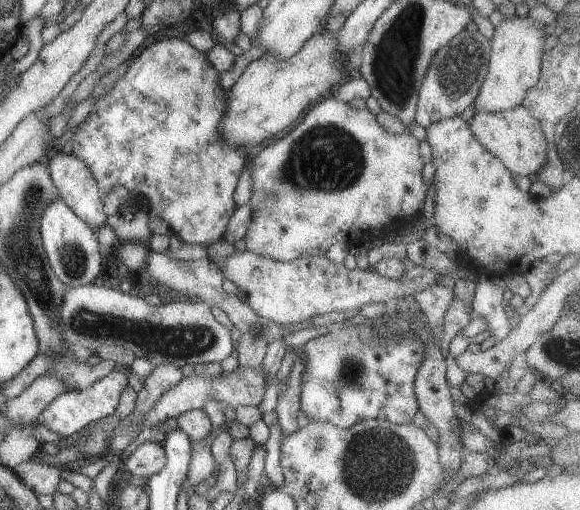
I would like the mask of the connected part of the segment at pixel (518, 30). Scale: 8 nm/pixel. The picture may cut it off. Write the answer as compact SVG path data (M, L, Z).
M530 17L504 18L493 34L489 71L475 101L476 113L505 113L524 103L529 89L537 83L545 52L546 28L539 27Z

